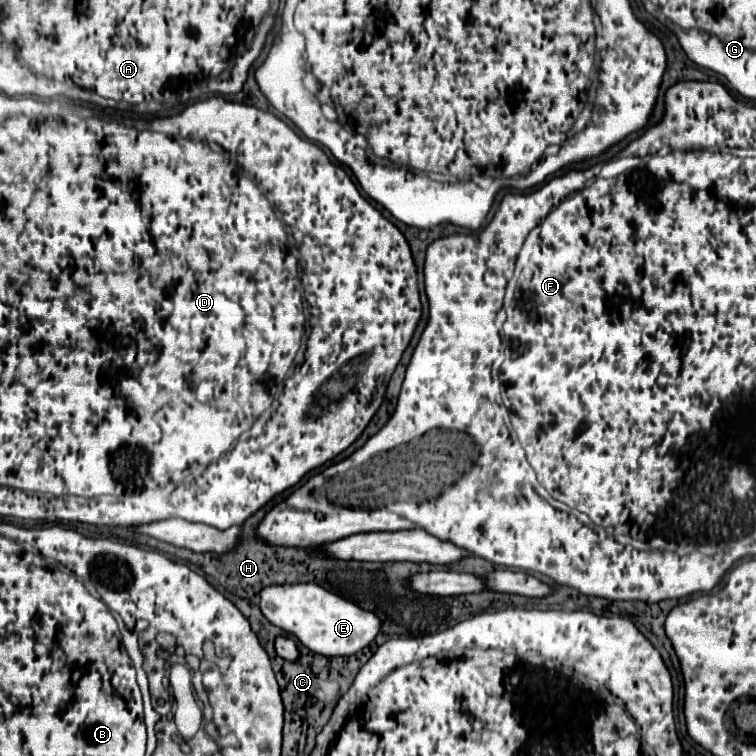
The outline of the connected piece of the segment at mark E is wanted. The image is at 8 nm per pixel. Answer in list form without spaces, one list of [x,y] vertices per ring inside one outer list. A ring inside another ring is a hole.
[[[284,584],[268,586],[260,592],[262,614],[278,628],[294,634],[306,648],[320,656],[352,656],[366,648],[378,634],[382,620],[370,612],[324,590],[318,584]]]

